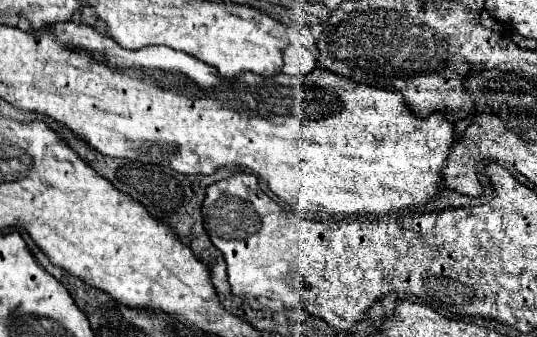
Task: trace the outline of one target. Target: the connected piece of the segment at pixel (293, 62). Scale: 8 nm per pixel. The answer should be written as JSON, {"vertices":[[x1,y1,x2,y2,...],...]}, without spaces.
{"vertices":[[289,45,285,49,285,55,283,55,283,73,287,73,287,75,303,75,303,73,313,71,315,67,317,67,317,59,305,47]]}

